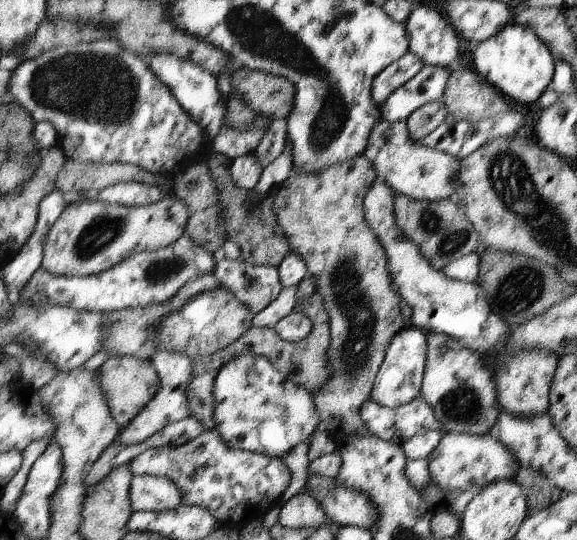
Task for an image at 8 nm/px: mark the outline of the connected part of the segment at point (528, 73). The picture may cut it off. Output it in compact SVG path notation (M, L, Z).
M512 21L495 36L480 42L471 54L475 72L513 103L530 105L538 101L546 91L546 87L551 85L552 75L555 75L552 55L548 47L542 43L542 39L530 27Z

